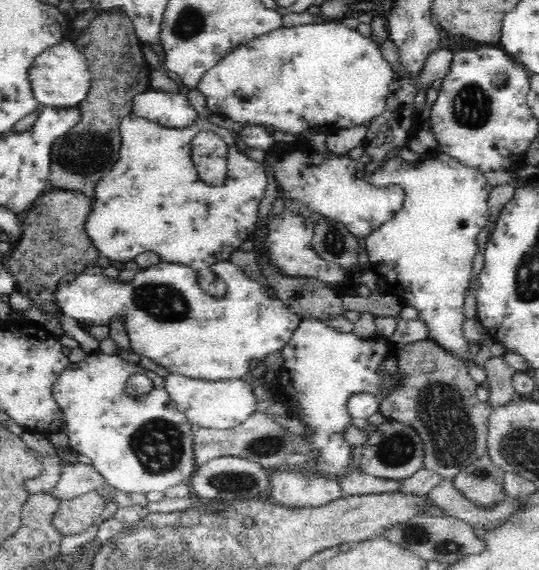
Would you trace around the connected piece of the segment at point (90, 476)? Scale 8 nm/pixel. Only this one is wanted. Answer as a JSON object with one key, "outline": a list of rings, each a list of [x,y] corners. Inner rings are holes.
{"outline":[[[63,462],[61,479],[50,493],[63,503],[75,496],[97,491],[99,488],[103,489],[106,485],[109,483],[99,475],[99,472],[95,471],[94,467],[91,467],[91,464]]]}

